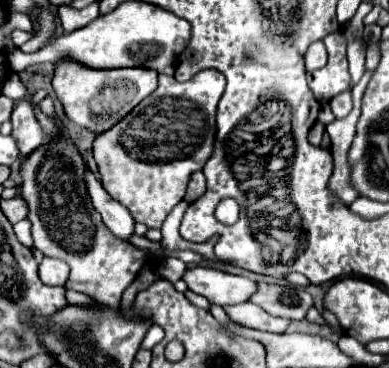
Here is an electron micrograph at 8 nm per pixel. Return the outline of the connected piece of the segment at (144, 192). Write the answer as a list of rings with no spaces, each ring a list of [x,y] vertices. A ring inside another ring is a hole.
[[[202,70],[188,82],[178,82],[172,76],[160,76],[160,86],[146,96],[132,112],[128,112],[120,124],[110,130],[100,132],[94,140],[94,158],[100,170],[100,180],[104,190],[124,204],[136,222],[150,228],[160,228],[168,212],[184,198],[190,176],[202,170],[216,140],[216,106],[222,98],[226,80],[218,70]]]

